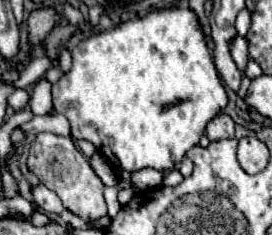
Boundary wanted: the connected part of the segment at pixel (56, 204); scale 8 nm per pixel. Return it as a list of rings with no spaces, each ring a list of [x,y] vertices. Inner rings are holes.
[[[44,184],[34,186],[32,188],[32,196],[34,196],[34,202],[38,204],[38,208],[42,212],[46,212],[46,214],[60,214],[64,210],[60,198],[52,190],[48,190]]]

